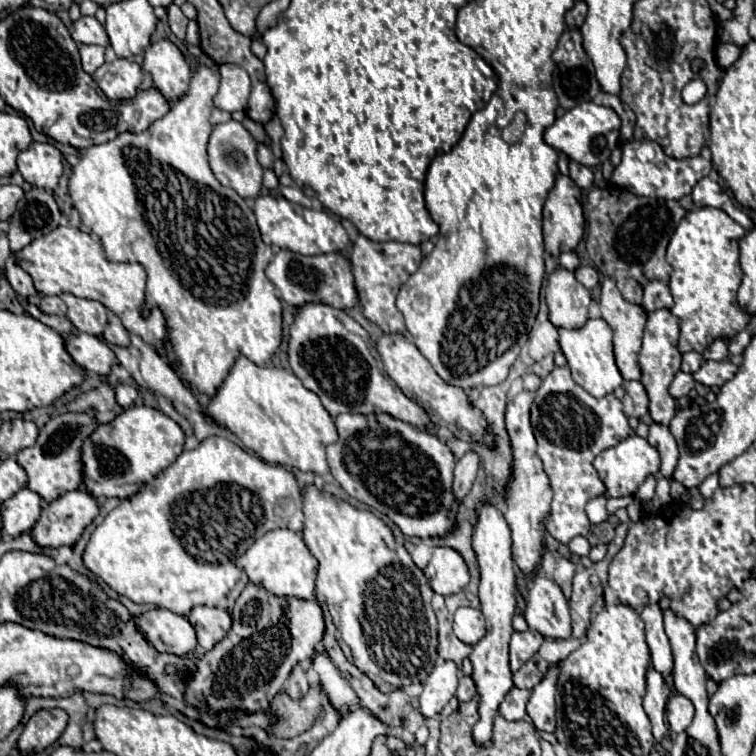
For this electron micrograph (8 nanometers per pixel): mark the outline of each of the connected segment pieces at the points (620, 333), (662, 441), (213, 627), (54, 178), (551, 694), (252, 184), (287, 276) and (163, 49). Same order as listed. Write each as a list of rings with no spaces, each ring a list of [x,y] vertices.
[[[605,277],[603,283],[601,283],[601,317],[611,325],[613,329],[613,347],[615,347],[615,361],[617,361],[617,367],[619,367],[619,373],[623,375],[625,381],[633,381],[633,379],[641,379],[641,371],[637,367],[637,353],[641,349],[641,339],[643,339],[643,327],[645,327],[645,321],[647,321],[647,313],[641,305],[631,305],[627,303],[615,281],[611,277]]]
[[[651,423],[649,425],[649,437],[647,441],[659,451],[661,455],[661,475],[671,477],[673,469],[677,465],[679,459],[679,451],[677,451],[677,441],[673,437],[673,433],[669,431],[667,425],[659,425],[659,423]]]
[[[195,607],[187,619],[197,631],[199,645],[205,649],[213,649],[231,629],[231,615],[217,607]]]
[[[33,141],[19,153],[17,169],[27,183],[53,191],[63,175],[63,155],[51,143]]]
[[[553,665],[549,667],[549,673],[543,677],[543,681],[537,687],[533,687],[533,695],[527,703],[527,715],[539,731],[556,731],[556,694],[557,667]]]
[[[231,119],[227,123],[215,125],[213,133],[209,137],[207,151],[209,151],[211,171],[215,173],[215,177],[219,179],[221,185],[233,187],[241,197],[257,197],[259,195],[263,167],[259,165],[259,161],[255,157],[255,139],[241,123]]]
[[[281,249],[275,255],[275,259],[267,265],[265,273],[271,279],[271,283],[279,289],[279,297],[293,307],[299,307],[309,301],[323,301],[323,303],[329,303],[337,309],[349,309],[357,301],[357,291],[353,285],[351,267],[345,261],[345,257],[341,259],[339,253],[305,257],[305,255],[297,255],[297,253]]]
[[[159,39],[145,51],[143,69],[153,75],[155,87],[169,101],[183,97],[189,89],[191,67],[179,47],[169,39]]]

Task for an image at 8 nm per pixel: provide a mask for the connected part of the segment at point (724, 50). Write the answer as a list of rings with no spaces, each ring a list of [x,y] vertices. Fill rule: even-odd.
[[[731,43],[719,45],[719,47],[717,47],[717,53],[715,53],[719,67],[721,67],[721,69],[727,69],[729,65],[733,65],[733,63],[737,61],[739,53],[741,53],[741,47],[737,47],[737,45],[731,45]]]

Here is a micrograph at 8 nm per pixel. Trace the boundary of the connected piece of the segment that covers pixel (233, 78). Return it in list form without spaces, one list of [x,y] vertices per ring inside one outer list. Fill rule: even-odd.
[[[233,63],[219,65],[217,71],[221,77],[221,83],[219,83],[219,93],[215,95],[215,107],[229,113],[243,111],[249,99],[249,89],[251,89],[247,71]]]

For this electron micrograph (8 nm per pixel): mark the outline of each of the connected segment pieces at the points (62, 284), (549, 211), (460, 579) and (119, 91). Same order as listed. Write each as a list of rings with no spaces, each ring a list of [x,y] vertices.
[[[57,227],[55,231],[35,239],[23,251],[17,253],[17,261],[23,270],[31,276],[36,291],[43,296],[60,296],[71,293],[75,297],[95,299],[123,321],[125,329],[131,335],[139,335],[151,349],[159,355],[167,355],[167,321],[159,307],[153,307],[145,315],[145,281],[147,273],[139,263],[113,263],[105,257],[103,245],[97,237],[73,229]]]
[[[559,175],[543,207],[545,251],[551,255],[573,251],[583,239],[583,233],[585,217],[579,203],[579,189],[571,177]]]
[[[435,547],[425,575],[431,589],[439,595],[459,593],[469,583],[469,569],[459,551],[451,547]]]
[[[115,59],[111,63],[103,63],[93,73],[93,81],[111,101],[131,99],[137,95],[143,81],[143,69],[135,61]]]

